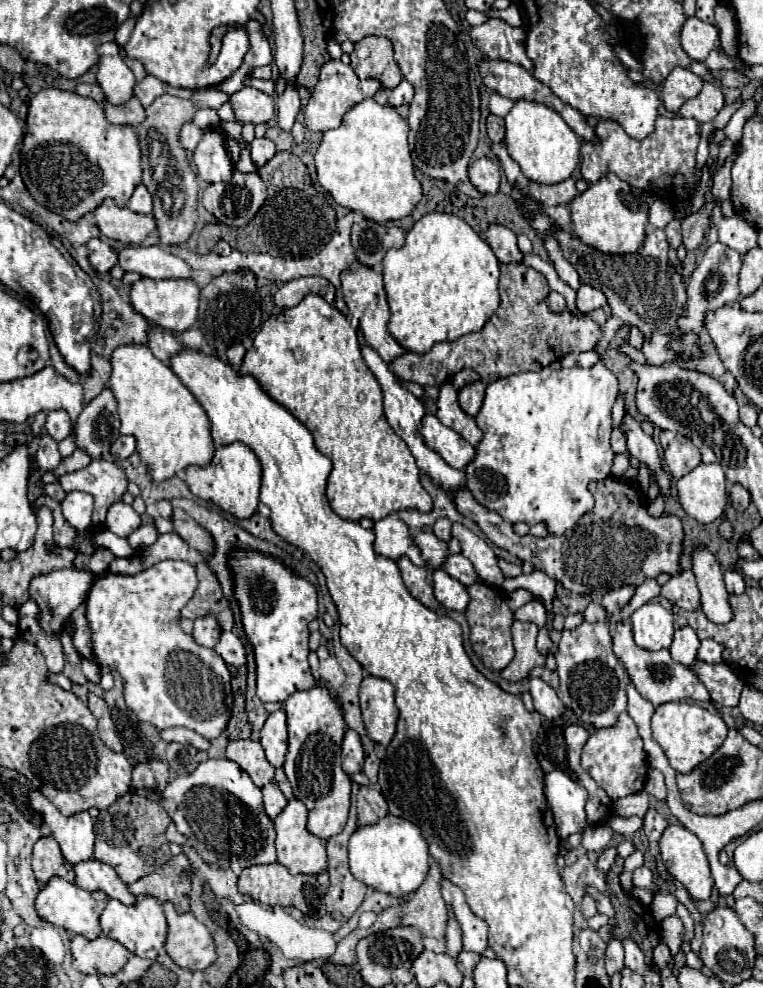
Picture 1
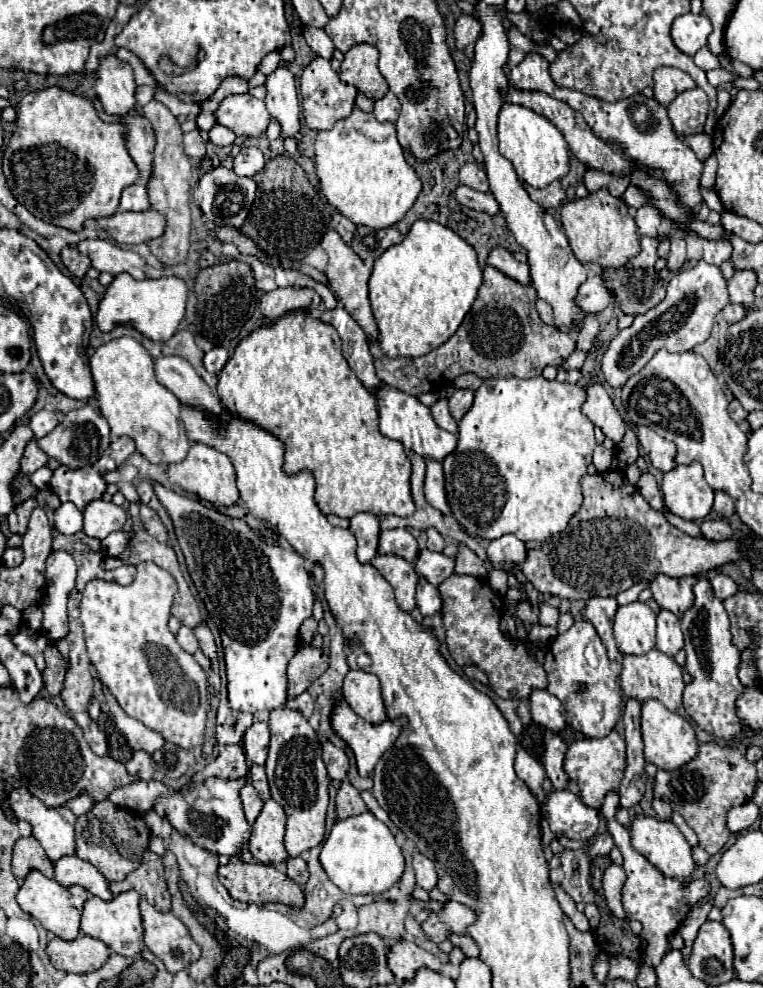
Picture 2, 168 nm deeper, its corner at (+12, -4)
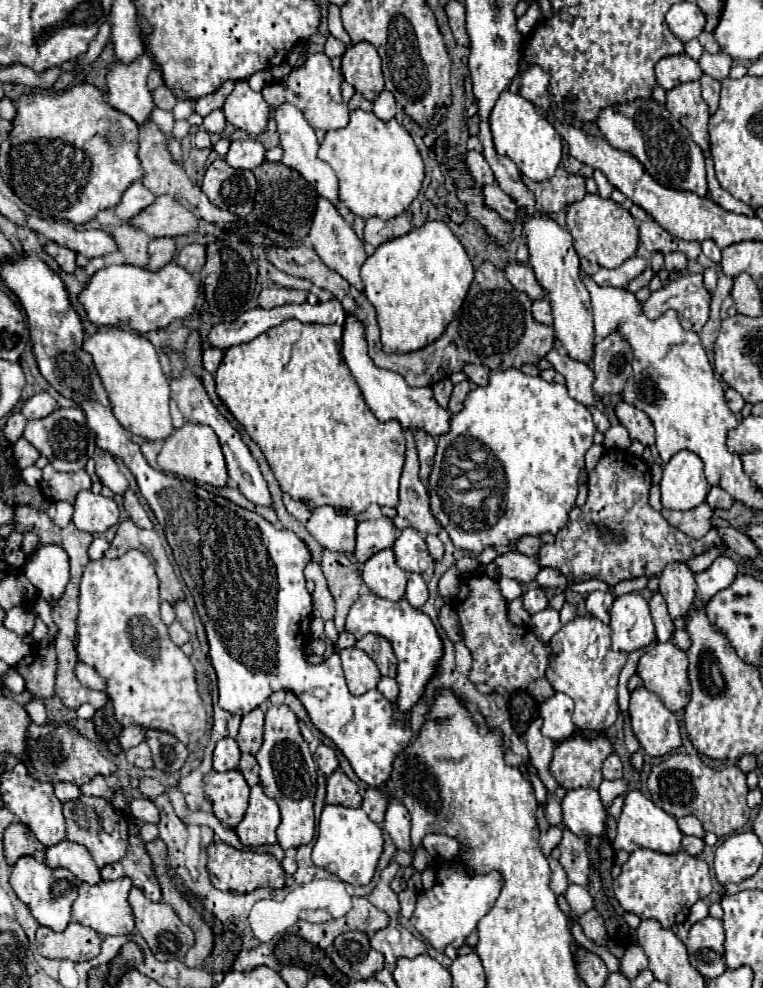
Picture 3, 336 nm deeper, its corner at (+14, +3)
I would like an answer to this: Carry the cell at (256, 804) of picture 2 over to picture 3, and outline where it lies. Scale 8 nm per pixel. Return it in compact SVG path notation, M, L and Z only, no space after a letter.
M238 769L226 773L210 771L204 779L204 787L214 815L226 827L236 827L246 815L250 801L250 787L242 773Z

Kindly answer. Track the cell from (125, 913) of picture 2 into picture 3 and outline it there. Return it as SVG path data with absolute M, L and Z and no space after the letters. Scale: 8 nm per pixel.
M128 877L116 881L102 881L100 885L82 883L78 887L78 899L72 905L72 919L80 925L94 929L98 935L130 935L134 931L134 913L128 903L128 893L132 889L132 881Z

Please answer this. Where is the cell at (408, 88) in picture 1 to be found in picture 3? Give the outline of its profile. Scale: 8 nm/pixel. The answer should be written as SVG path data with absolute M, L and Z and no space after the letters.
M382 91L380 97L374 101L374 115L382 121L388 121L396 115L396 103L394 103L394 95L390 91Z

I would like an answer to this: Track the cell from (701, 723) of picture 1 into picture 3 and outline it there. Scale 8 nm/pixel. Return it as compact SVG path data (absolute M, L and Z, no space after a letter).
M644 687L630 693L630 717L636 739L652 757L664 757L682 745L680 723L660 697Z

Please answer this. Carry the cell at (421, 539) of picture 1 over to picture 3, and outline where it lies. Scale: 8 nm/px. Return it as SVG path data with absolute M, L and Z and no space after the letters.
M380 517L376 521L360 521L358 525L358 541L354 557L364 563L374 553L394 547L394 541L398 539L398 529L388 517Z

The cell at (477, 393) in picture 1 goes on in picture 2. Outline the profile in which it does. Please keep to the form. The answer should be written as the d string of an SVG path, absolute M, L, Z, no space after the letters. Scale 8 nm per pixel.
M456 390L452 396L450 396L450 412L454 416L454 420L462 420L462 416L470 410L472 406L472 400L474 400L474 392L472 390Z

